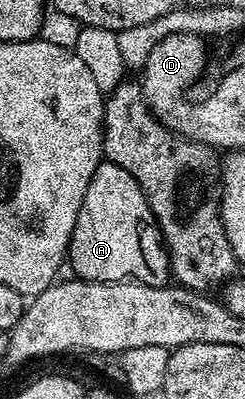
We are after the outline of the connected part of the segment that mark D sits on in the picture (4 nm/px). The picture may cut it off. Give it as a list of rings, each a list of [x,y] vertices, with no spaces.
[[[175,33],[169,35],[147,56],[141,67],[143,78],[140,86],[147,107],[159,122],[165,124],[175,134],[191,138],[195,124],[190,120],[191,107],[182,104],[185,92],[202,76],[207,66],[206,39],[193,33]]]

